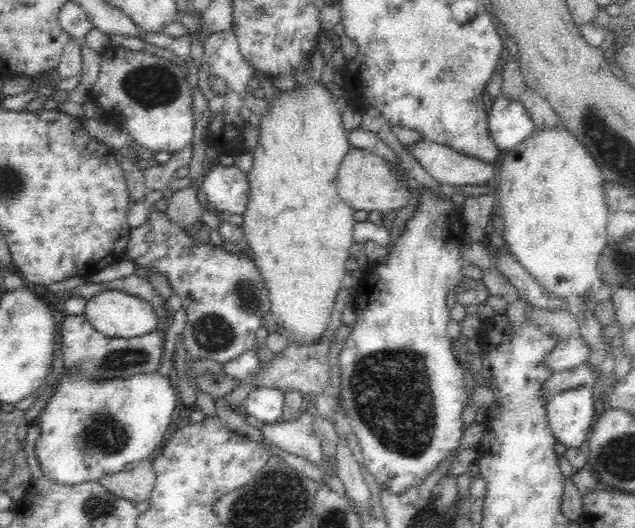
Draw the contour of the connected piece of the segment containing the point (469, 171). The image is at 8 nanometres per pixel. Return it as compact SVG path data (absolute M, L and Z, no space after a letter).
M420 139L414 144L404 144L404 147L432 178L449 189L488 184L497 171L493 163L462 154L431 140Z

